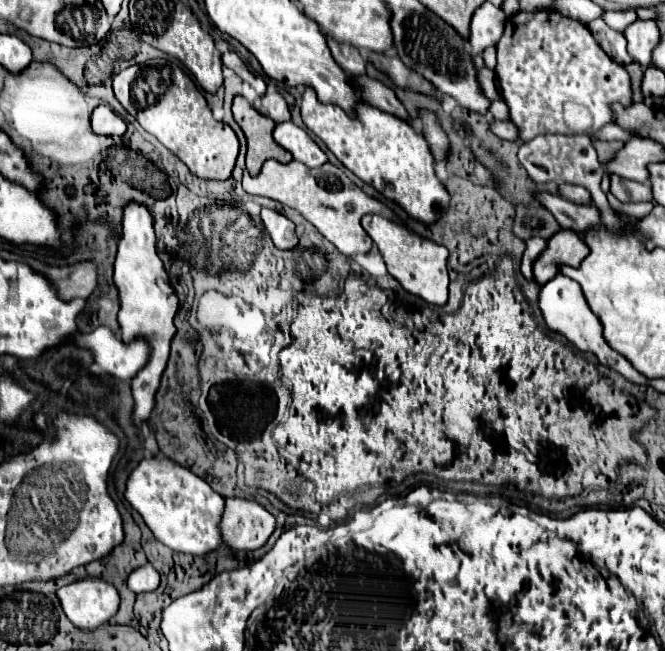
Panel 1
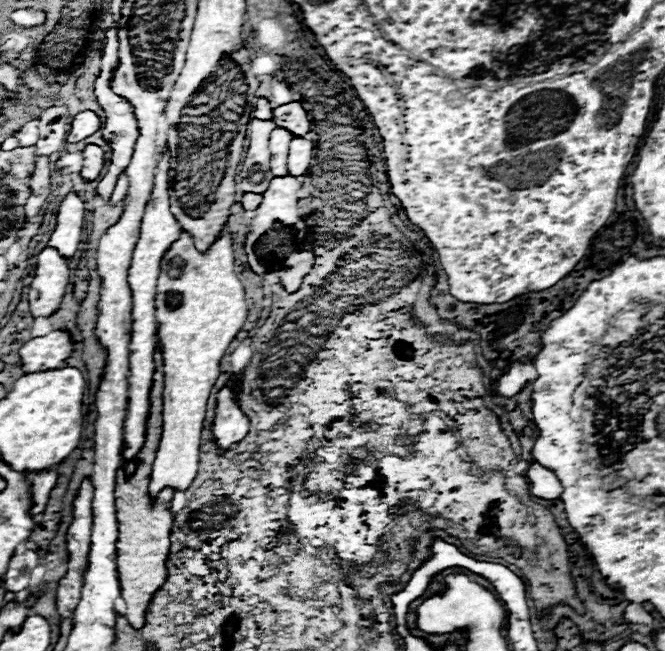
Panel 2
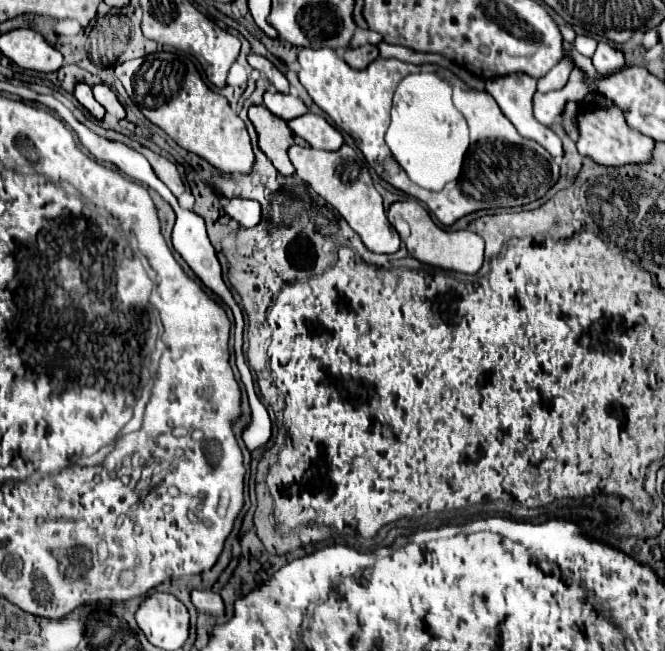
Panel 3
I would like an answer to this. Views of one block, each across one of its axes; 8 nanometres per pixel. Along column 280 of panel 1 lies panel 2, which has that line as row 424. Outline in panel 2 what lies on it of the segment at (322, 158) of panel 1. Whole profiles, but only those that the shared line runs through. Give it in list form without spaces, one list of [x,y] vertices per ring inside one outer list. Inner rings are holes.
[[[168,156],[158,162],[158,172],[154,176],[154,192],[148,200],[142,228],[140,228],[140,240],[134,250],[132,266],[128,272],[128,282],[132,290],[132,340],[130,340],[130,378],[128,378],[128,406],[126,406],[126,420],[124,420],[124,472],[130,476],[136,470],[138,464],[138,452],[144,446],[144,436],[146,436],[146,420],[150,412],[150,390],[152,390],[152,374],[154,374],[154,352],[156,352],[156,284],[158,284],[158,274],[160,274],[160,260],[164,252],[170,248],[180,238],[180,226],[176,218],[170,212],[170,198],[168,198]]]

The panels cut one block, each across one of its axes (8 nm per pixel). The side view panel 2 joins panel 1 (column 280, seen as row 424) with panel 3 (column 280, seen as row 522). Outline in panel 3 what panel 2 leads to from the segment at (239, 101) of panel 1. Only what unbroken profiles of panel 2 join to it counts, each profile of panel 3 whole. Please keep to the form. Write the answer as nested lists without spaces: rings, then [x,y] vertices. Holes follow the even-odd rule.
[[[252,106],[248,110],[248,118],[258,132],[260,150],[270,158],[276,170],[284,176],[294,174],[294,166],[288,158],[288,148],[294,144],[294,134],[288,124],[274,116],[266,106]]]

